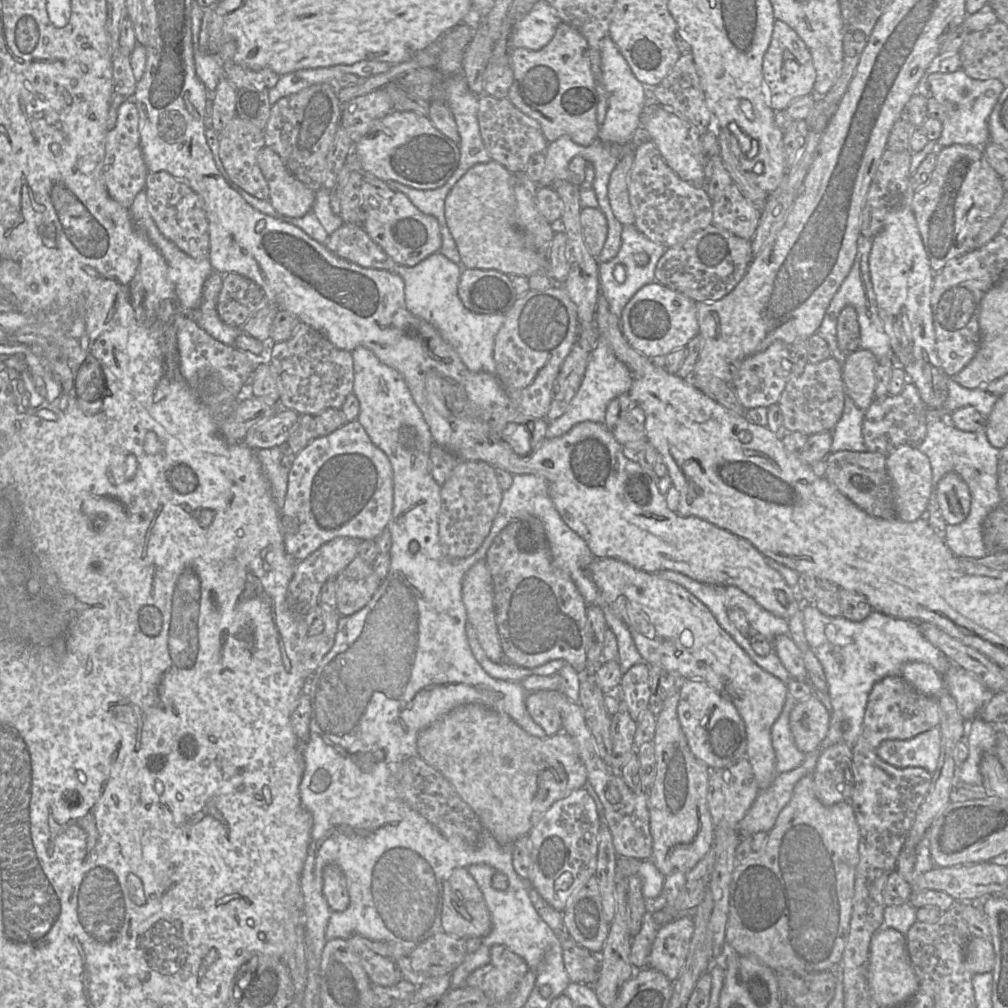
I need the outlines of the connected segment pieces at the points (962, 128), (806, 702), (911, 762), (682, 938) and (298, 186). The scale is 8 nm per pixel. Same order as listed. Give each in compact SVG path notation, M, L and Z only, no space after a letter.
M962 69L952 73L941 71L927 75L929 97L947 106L947 118L942 121L941 136L936 142L940 148L951 145L966 145L984 147L990 142L988 119L1005 89L1005 85L998 79L978 80L969 77Z
M815 696L798 701L789 714L789 726L797 748L808 755L825 739L831 712Z
M939 726L906 740L884 740L877 754L885 762L899 767L921 767L929 773L936 770L941 749Z
M692 917L661 925L652 944L648 967L663 973L674 982L685 966L693 933Z
M262 148L257 163L269 187L269 201L278 213L299 218L311 212L316 191L295 178L275 151Z

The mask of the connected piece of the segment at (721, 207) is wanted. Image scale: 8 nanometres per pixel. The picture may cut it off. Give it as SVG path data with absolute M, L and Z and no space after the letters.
M732 182L722 195L713 201L712 225L751 240L759 224L760 209L745 197L737 184Z

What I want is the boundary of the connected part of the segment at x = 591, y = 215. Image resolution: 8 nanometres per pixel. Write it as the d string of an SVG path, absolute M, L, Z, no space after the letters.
M583 208L580 220L585 244L590 254L598 257L607 239L607 219L599 208Z

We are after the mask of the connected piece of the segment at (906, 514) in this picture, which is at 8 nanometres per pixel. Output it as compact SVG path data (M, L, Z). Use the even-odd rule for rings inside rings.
M902 445L886 457L887 472L894 494L897 518L913 522L926 512L932 492L932 469L929 458L918 447Z

